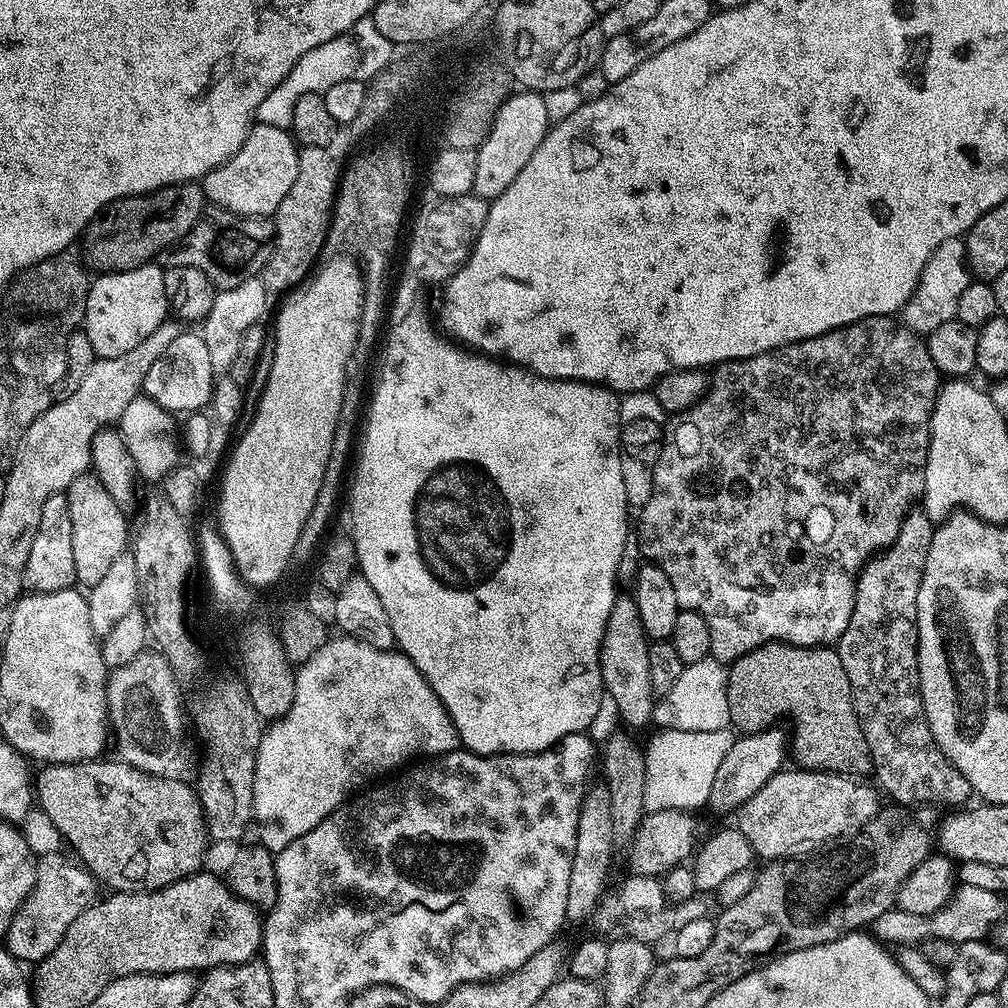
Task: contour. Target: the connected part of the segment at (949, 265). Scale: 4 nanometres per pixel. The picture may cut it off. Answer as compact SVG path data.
M958 236L946 238L946 242L942 242L942 246L938 246L938 250L934 250L934 254L930 254L930 258L918 278L918 286L914 290L914 294L903 306L902 323L904 327L917 334L927 334L938 330L938 326L942 326L942 322L956 319L958 297L962 295L962 290L966 290L969 282L970 269L963 239Z

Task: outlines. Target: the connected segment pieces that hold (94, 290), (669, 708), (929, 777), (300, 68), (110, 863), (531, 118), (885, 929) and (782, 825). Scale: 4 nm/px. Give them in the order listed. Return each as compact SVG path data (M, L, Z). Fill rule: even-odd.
M159 263L143 264L125 272L97 275L88 285L82 330L90 338L97 358L118 358L126 350L134 350L138 342L146 342L160 324L169 319L164 268Z
M709 656L699 662L685 665L682 677L667 695L659 697L653 705L652 721L659 729L674 729L690 732L709 732L731 725L729 718L727 667Z
M923 510L910 512L895 542L861 570L854 610L839 638L838 651L842 670L846 670L850 682L854 710L870 750L875 783L882 792L884 787L885 794L892 799L889 801L897 805L941 804L948 808L944 810L956 810L967 805L974 793L970 782L937 750L930 734L920 697L916 653L920 646L916 633L916 599L933 531L934 521Z
M370 18L354 22L354 26L350 26L345 35L330 42L322 42L322 46L314 46L314 50L302 54L294 70L290 70L290 74L286 74L286 78L282 78L282 82L278 82L278 86L274 86L274 90L270 90L266 98L262 98L262 106L258 106L256 111L256 120L266 126L291 129L294 122L294 106L298 98L302 98L302 94L323 94L338 82L367 82L391 65L388 63L392 60L392 52L393 44L378 31L378 26L374 26Z
M113 758L83 760L80 764L49 764L34 780L34 796L38 808L48 815L48 820L68 839L77 852L79 863L91 872L112 892L158 892L193 872L201 871L204 847L210 837L204 823L200 798L191 783L171 780L168 774L143 772L134 766Z
M520 90L511 95L497 112L492 129L485 141L475 150L474 186L476 194L499 194L518 178L522 166L530 162L530 154L538 150L550 127L548 120L548 104L543 95L531 90Z
M960 884L934 914L906 914L893 910L882 914L874 925L874 936L885 946L916 946L925 940L948 940L957 946L967 940L984 940L993 931L1006 908L1001 893L982 890L969 884Z
M781 770L774 773L766 784L739 808L740 833L746 838L746 842L750 842L753 853L759 859L761 856L761 861L783 860L797 855L809 846L823 846L847 837L849 834L863 829L869 820L873 820L878 811L877 789L871 783L869 783L870 785L864 784L868 782L861 782L850 776L840 776L837 772L795 771Z

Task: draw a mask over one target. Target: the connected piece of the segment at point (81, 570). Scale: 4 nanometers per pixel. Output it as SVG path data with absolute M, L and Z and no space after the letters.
M85 474L74 478L67 490L70 506L70 531L72 532L72 549L74 549L74 570L76 579L82 585L97 584L110 570L114 558L123 553L130 544L130 528L125 509L110 498L106 486L94 474Z

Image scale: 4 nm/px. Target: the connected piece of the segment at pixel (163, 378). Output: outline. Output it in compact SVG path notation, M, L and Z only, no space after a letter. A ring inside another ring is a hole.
M185 331L174 338L161 358L150 366L142 390L149 399L158 402L164 409L174 414L190 414L201 411L211 401L215 381L209 351L201 333Z

